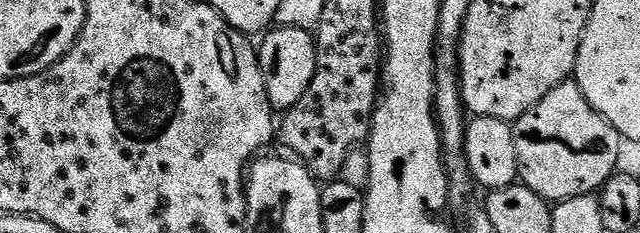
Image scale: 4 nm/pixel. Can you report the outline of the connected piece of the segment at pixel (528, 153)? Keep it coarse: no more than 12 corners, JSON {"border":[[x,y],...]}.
{"border":[[573,81],[512,126],[521,186],[601,192],[621,133]]}

